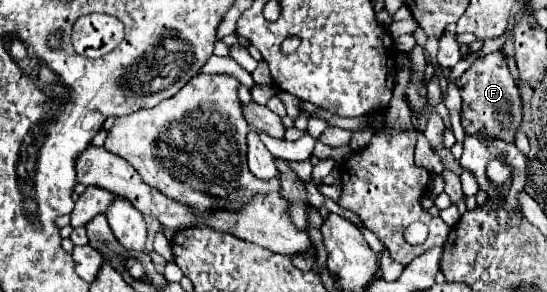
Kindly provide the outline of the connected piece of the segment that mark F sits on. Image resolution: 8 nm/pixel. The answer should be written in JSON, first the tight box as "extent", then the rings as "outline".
{"extent":[455,52,521,142],"outline":[[[491,52],[487,56],[477,58],[469,70],[455,82],[463,98],[461,124],[465,134],[483,134],[487,140],[501,138],[505,142],[513,142],[515,132],[521,124],[521,98],[517,80],[513,78],[503,52]]]}

